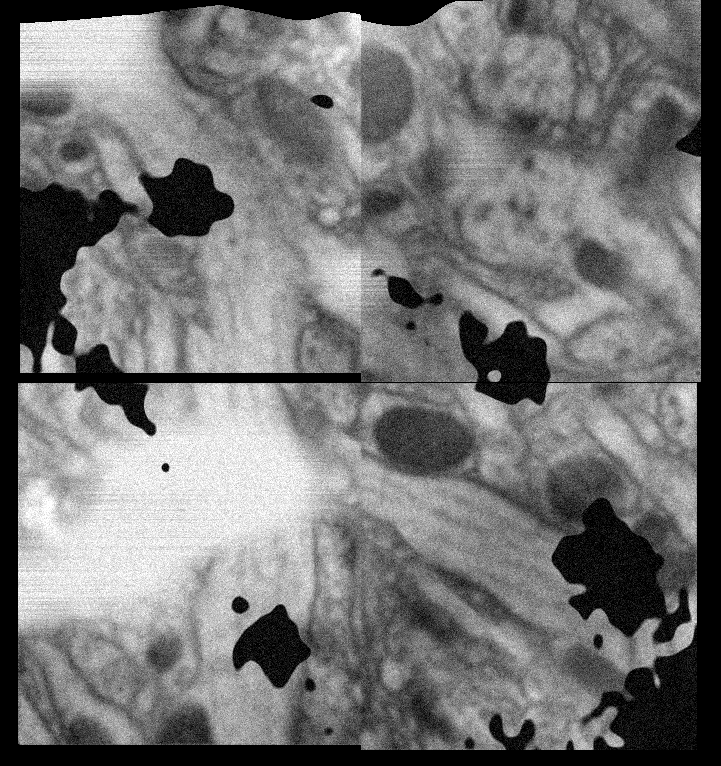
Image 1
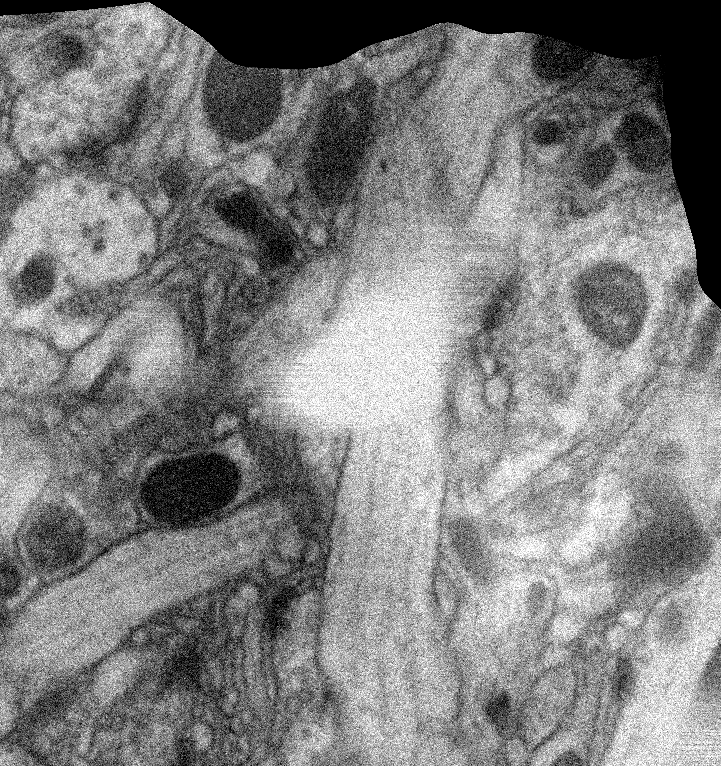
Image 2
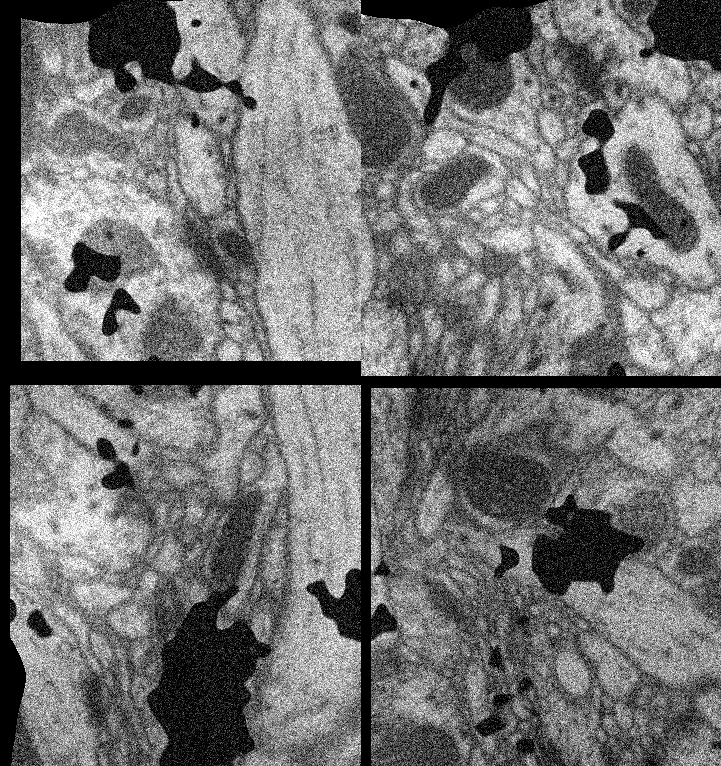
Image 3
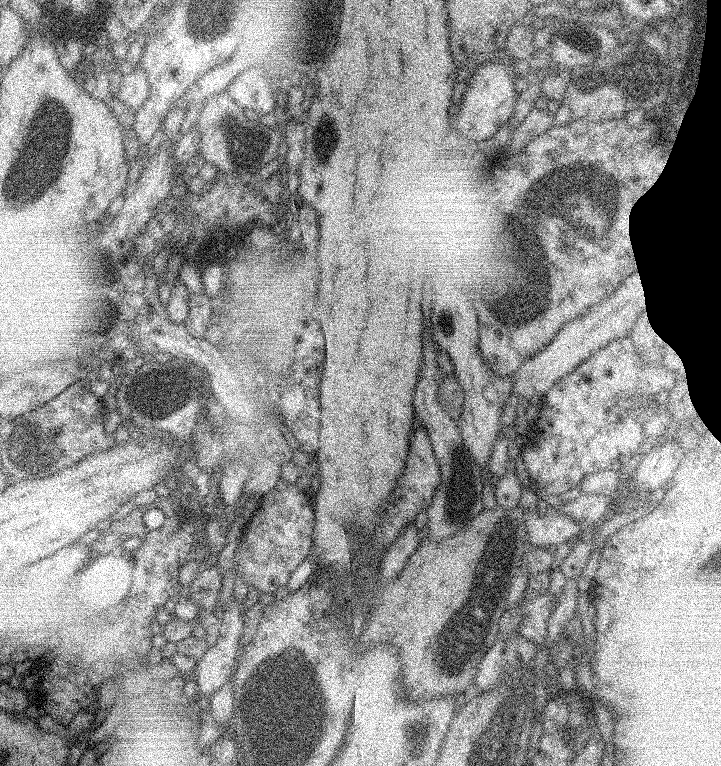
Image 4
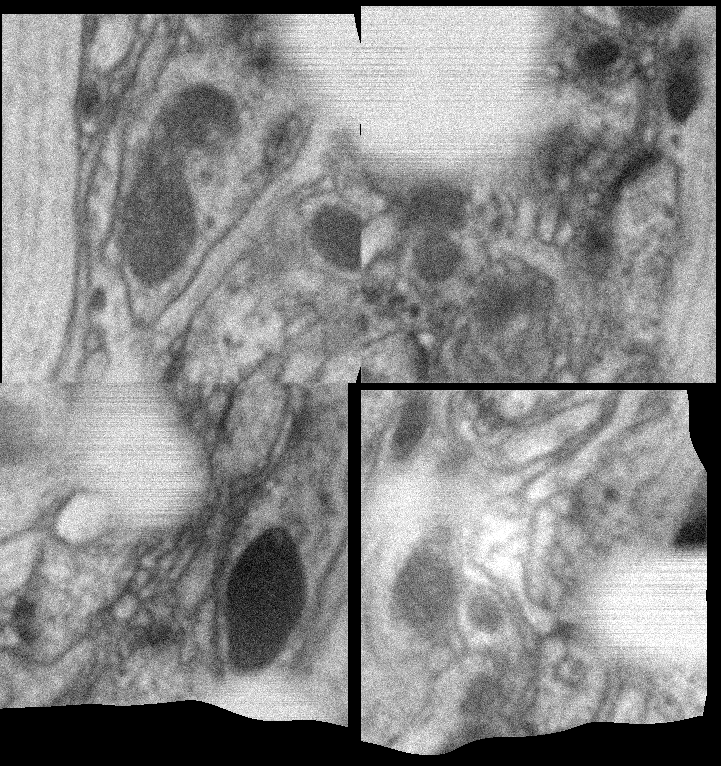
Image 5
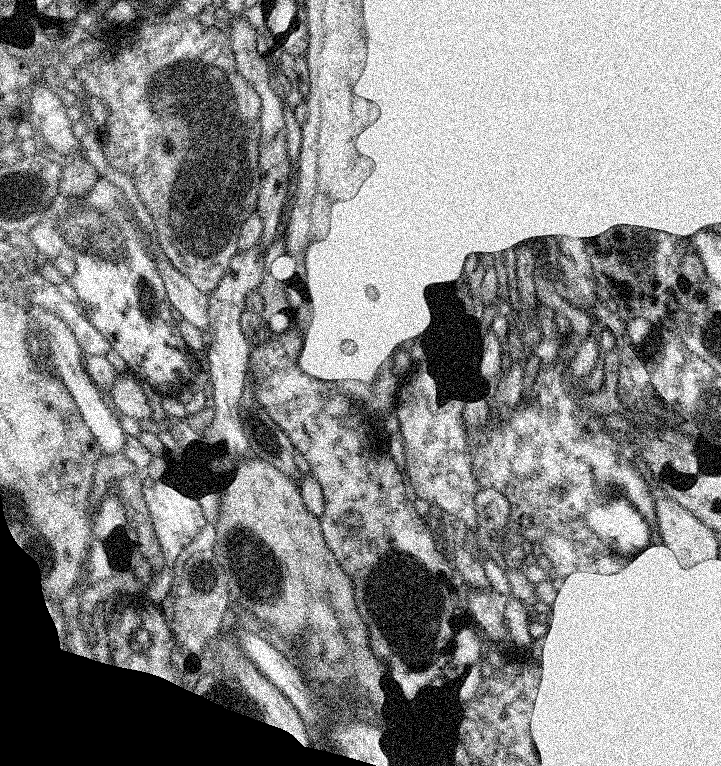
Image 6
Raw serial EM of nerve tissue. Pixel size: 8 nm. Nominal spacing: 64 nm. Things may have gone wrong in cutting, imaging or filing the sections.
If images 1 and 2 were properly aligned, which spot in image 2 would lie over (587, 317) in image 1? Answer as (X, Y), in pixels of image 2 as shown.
(46, 335)

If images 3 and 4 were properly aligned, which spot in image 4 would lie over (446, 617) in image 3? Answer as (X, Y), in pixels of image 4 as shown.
(259, 533)

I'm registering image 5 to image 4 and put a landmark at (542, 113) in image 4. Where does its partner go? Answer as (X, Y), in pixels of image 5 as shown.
(164, 34)

